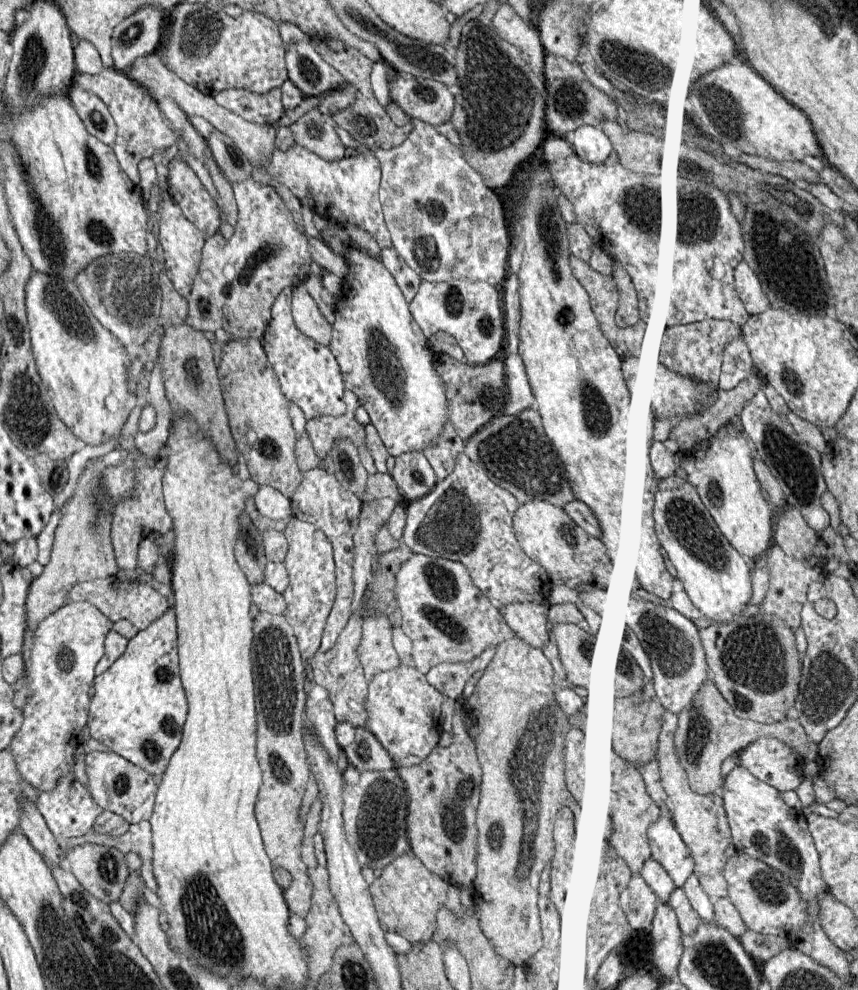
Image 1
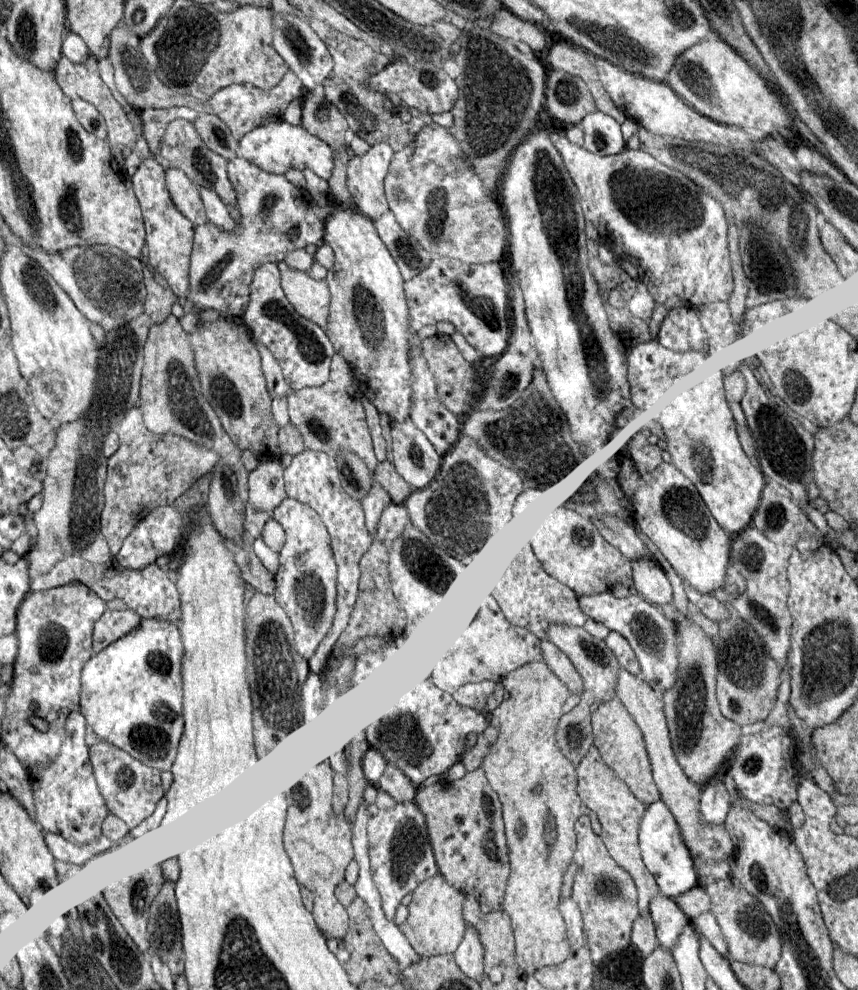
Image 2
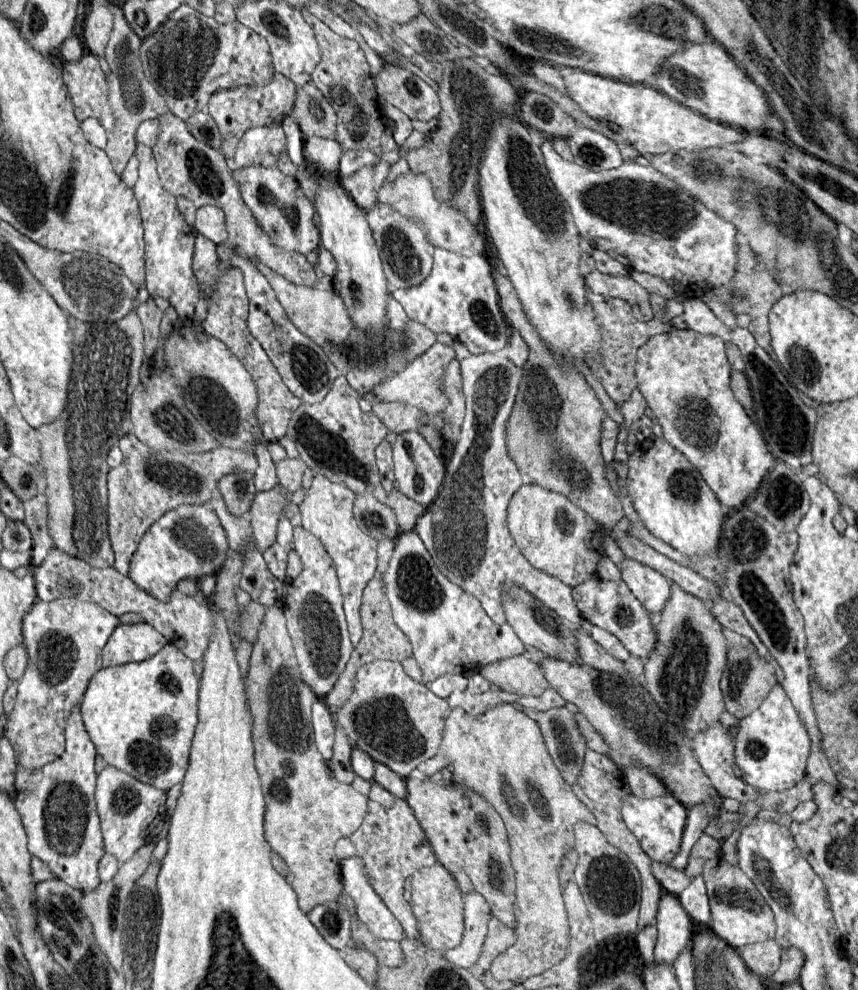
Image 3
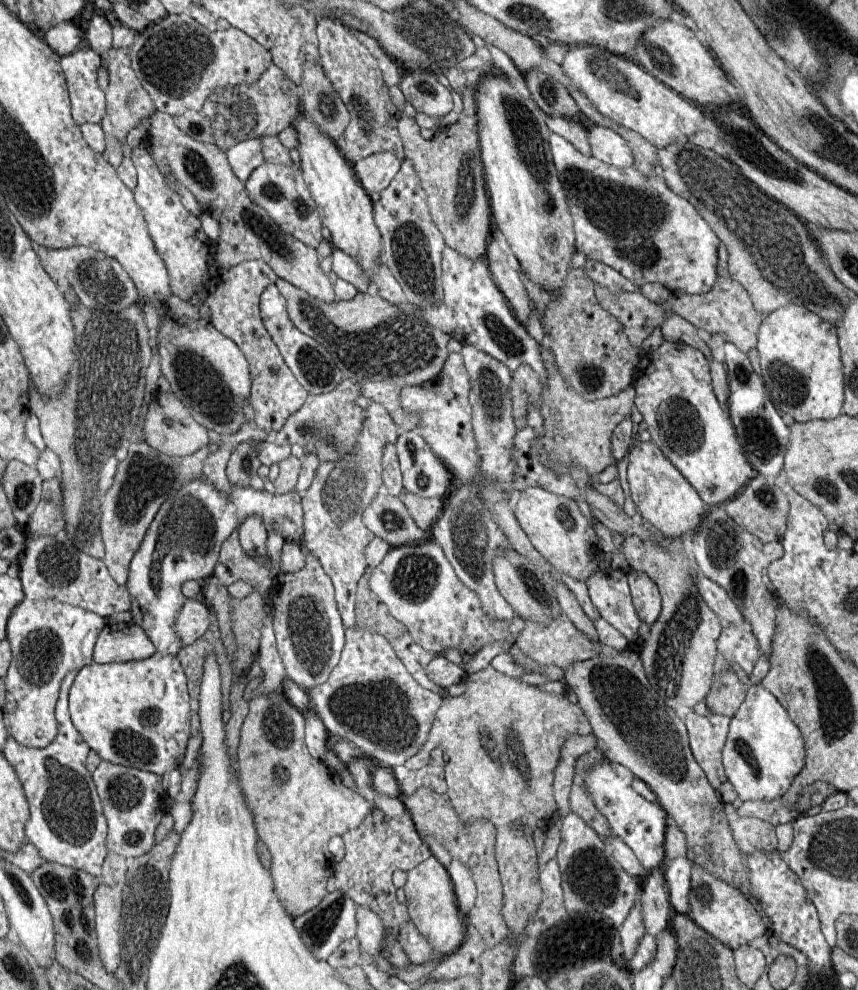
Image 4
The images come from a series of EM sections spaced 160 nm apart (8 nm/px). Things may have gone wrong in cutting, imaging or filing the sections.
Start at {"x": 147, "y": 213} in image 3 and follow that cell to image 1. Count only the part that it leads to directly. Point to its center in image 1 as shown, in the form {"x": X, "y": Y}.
{"x": 182, "y": 240}

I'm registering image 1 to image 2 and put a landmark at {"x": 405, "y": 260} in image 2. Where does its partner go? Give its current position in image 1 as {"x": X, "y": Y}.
{"x": 403, "y": 279}

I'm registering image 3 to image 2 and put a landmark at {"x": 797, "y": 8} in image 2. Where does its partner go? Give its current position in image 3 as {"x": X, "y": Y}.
{"x": 820, "y": 23}

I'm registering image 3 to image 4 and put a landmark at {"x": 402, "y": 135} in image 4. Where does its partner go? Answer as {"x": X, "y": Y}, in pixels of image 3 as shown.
{"x": 388, "y": 134}

